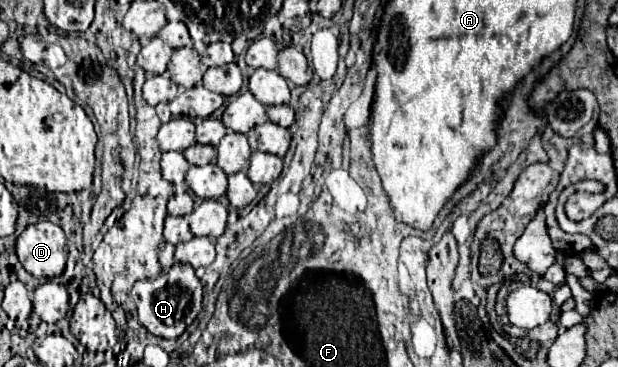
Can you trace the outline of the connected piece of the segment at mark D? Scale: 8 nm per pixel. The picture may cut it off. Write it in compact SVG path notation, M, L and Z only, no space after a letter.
M50 221L28 225L16 239L16 255L30 275L38 279L58 277L68 257L66 235L60 225Z

